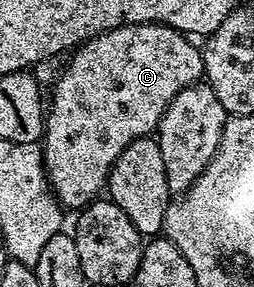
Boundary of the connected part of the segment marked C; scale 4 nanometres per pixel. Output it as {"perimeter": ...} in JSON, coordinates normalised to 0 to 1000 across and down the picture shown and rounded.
{"perimeter":[[[555,80],[551,87],[461,94],[437,108],[409,111],[406,122],[382,122],[370,136],[346,136],[272,195],[280,206],[264,213],[260,237],[244,247],[244,265],[213,289],[213,334],[201,345],[193,334],[189,345],[189,397],[173,415],[173,495],[161,502],[165,554],[181,568],[181,617],[197,627],[197,659],[213,669],[213,683],[224,686],[248,725],[276,728],[276,721],[291,721],[287,728],[319,728],[343,707],[390,690],[398,666],[386,662],[398,652],[406,662],[421,648],[433,592],[457,561],[457,547],[472,547],[472,533],[488,533],[488,519],[504,519],[504,505],[520,505],[520,491],[602,474],[618,460],[622,439],[638,429],[638,411],[661,380],[661,366],[677,366],[693,324],[732,303],[764,300],[768,289],[799,272],[795,185],[783,153],[772,157],[764,150],[776,146],[752,143],[720,111],[697,108],[689,94],[650,94],[642,80]]]}

